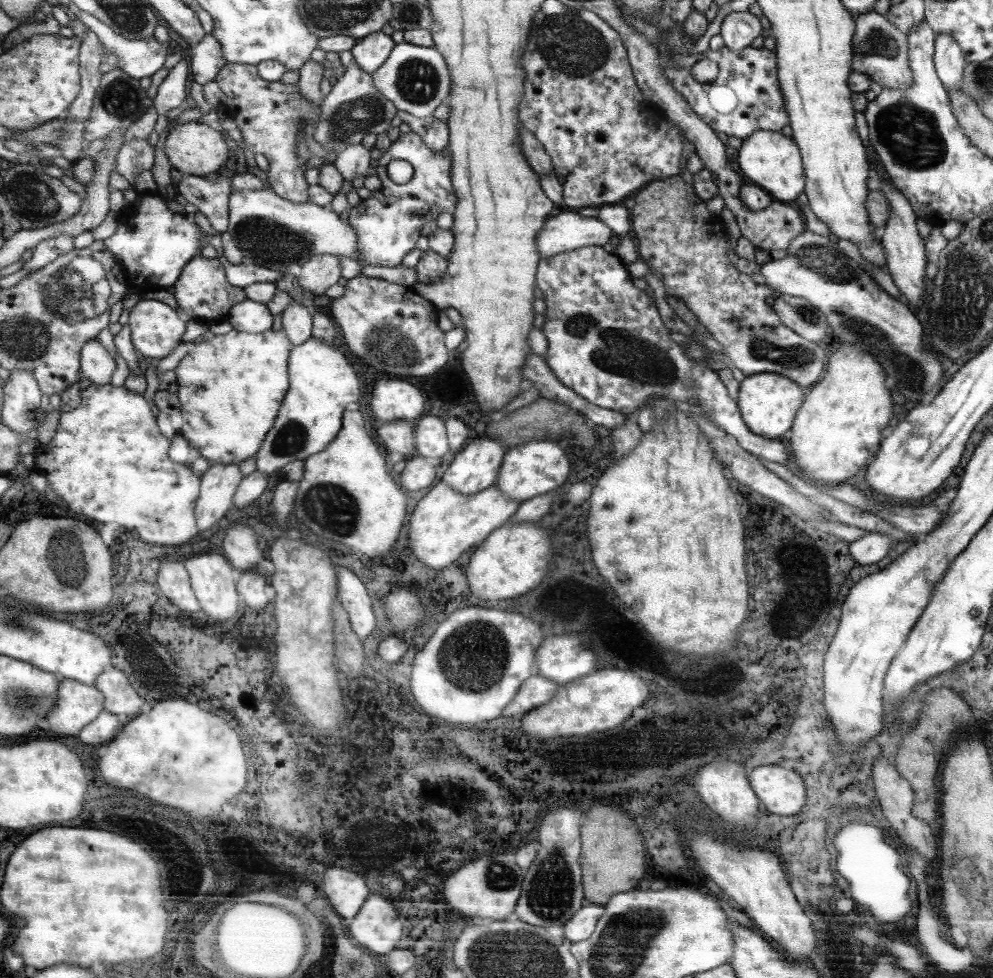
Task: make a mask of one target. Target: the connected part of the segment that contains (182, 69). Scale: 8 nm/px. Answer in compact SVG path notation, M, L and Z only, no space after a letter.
M182 59L173 68L158 87L157 95L153 100L158 116L168 118L169 110L178 108L189 96L186 92L186 82L188 82L188 62Z

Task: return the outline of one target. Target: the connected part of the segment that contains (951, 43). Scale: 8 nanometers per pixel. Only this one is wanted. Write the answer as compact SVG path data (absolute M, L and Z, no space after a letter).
M938 34L936 36L936 52L933 61L936 63L937 74L948 88L958 89L958 82L962 80L966 59L961 46L950 34Z

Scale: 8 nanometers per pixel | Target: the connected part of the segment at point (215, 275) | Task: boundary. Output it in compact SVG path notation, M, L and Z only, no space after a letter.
M202 255L193 258L192 262L185 267L177 284L173 286L172 293L179 308L183 310L184 316L188 319L197 317L208 323L227 319L230 309L247 299L244 289L228 282L225 269L217 257L211 259Z

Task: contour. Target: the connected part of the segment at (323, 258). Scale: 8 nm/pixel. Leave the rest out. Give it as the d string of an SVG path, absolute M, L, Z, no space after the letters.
M317 255L301 266L298 282L304 290L322 296L330 286L342 278L340 258L334 255Z

